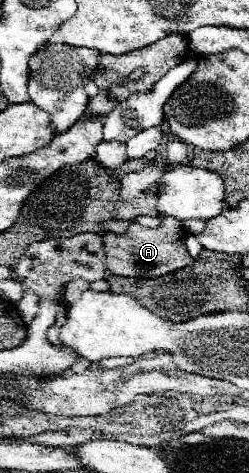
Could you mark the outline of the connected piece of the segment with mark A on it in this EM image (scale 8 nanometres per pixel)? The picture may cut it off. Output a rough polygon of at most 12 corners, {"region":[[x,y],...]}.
{"region":[[176,218],[104,234],[106,268],[158,278],[194,264]]}

